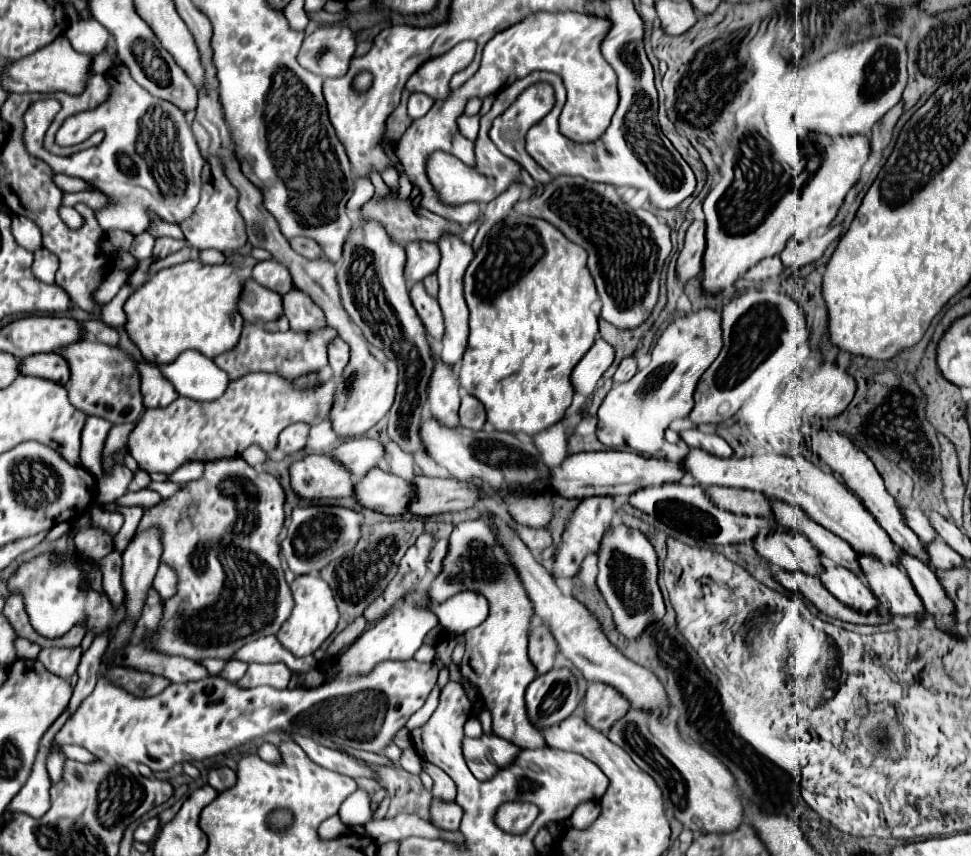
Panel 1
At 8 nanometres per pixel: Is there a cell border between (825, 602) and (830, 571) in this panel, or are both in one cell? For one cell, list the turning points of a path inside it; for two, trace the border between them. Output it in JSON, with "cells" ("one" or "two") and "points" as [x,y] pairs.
{"cells":"two","points":[[820,577],[822,584],[832,593],[832,596],[835,596],[845,605],[852,607],[852,610],[867,614],[880,609]]}

